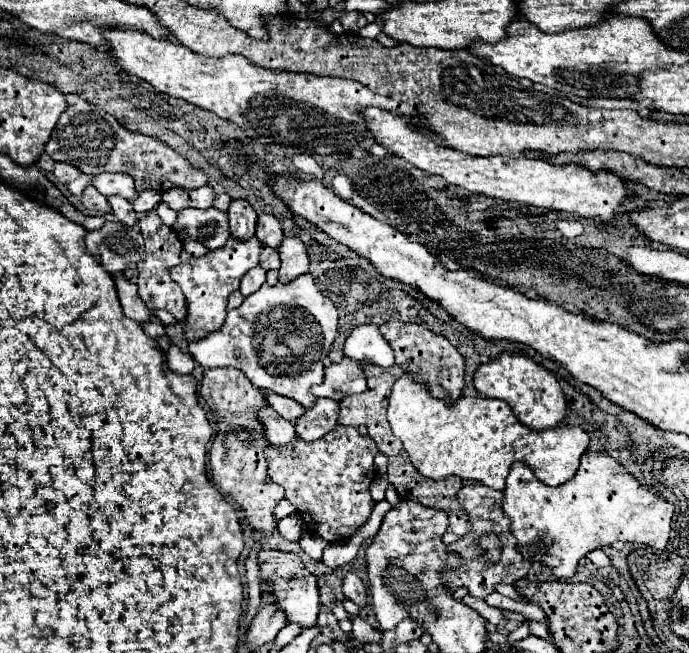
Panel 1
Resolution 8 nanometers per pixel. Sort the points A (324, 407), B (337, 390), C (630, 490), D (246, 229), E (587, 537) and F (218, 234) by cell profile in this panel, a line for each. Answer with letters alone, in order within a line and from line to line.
A
B
C E
D
F

